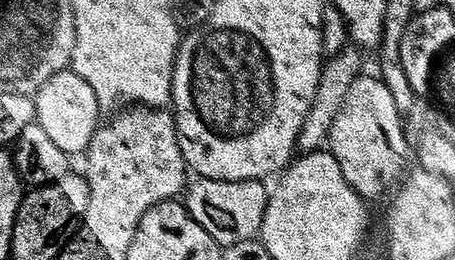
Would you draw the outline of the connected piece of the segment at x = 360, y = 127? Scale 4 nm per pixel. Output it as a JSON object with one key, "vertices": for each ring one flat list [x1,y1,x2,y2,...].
{"vertices":[[362,75,355,86,351,86,351,94,347,94,347,102,343,102,343,110,339,110,335,126,331,126,327,145,338,160,343,177,365,202,383,195,385,184,398,183,397,175,405,164,405,155,411,152,405,137,407,128,391,91,382,79,373,76]]}

